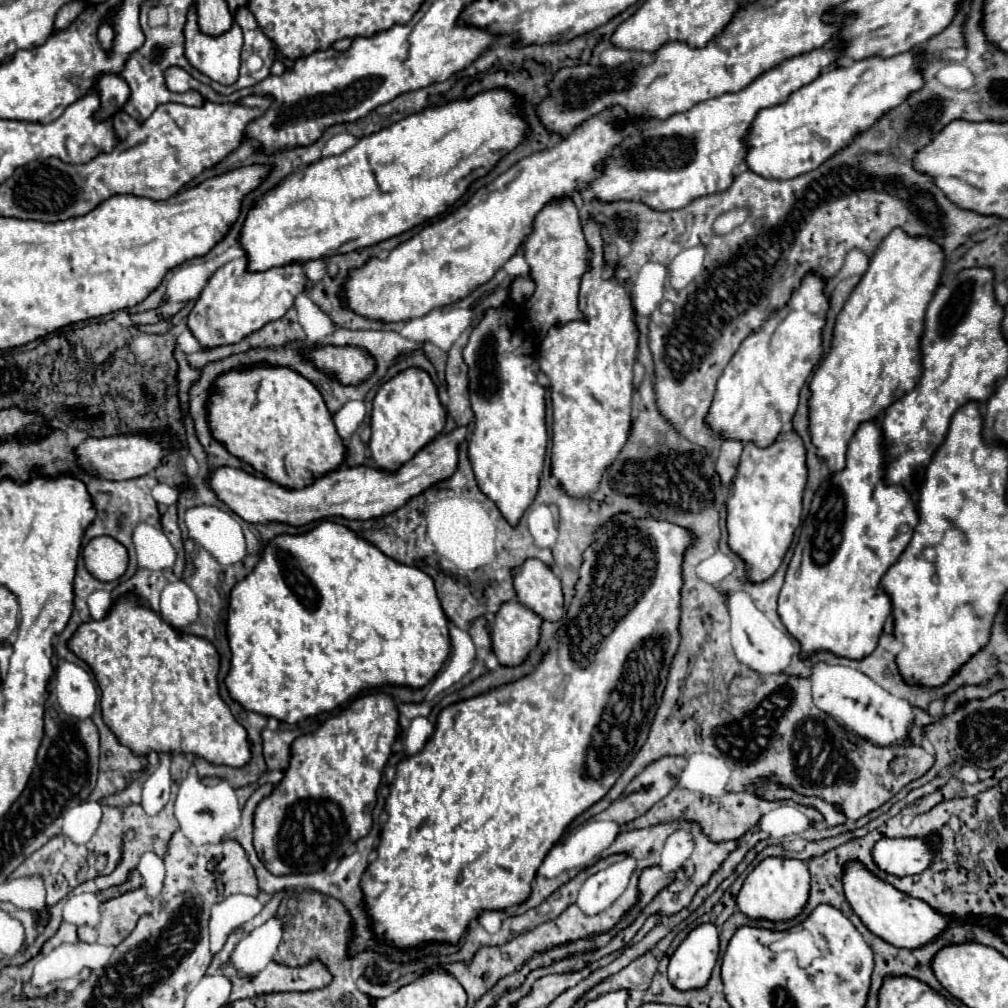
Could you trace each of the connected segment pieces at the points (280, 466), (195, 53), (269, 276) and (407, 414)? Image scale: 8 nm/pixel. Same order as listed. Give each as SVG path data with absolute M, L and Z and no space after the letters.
M259 362L253 366L223 372L213 380L205 406L213 438L217 438L217 442L221 442L221 446L225 446L229 454L239 458L241 462L251 464L257 472L261 472L269 480L279 482L281 486L303 488L315 478L339 468L345 460L343 440L337 434L321 392L307 378L301 378L301 374L289 370L287 366L271 366L267 362Z
M195 8L189 10L187 26L185 26L185 56L199 72L207 74L209 78L213 78L221 84L237 82L239 64L241 64L241 46L243 46L243 36L241 36L241 28L237 24L233 24L233 28L229 32L213 38L213 36L207 36L199 30Z
M247 256L235 258L217 268L209 278L205 290L189 314L189 330L203 348L237 344L251 332L257 332L265 324L279 320L293 306L297 294L305 290L305 284L305 262L291 262L281 268L251 272Z
M407 368L395 378L385 382L375 400L371 412L371 458L383 470L397 470L401 464L411 460L423 446L427 446L445 426L447 408L439 400L439 392L431 376L421 368Z

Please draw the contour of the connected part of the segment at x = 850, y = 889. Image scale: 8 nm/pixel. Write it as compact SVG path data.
M847 862L845 870L841 874L845 898L855 910L855 914L861 918L861 922L879 938L885 942L897 946L897 948L919 948L929 944L943 928L947 928L949 920L941 914L937 914L931 906L927 906L923 900L917 900L913 896L901 894L897 888L893 888L889 882L877 878L871 874L863 862Z

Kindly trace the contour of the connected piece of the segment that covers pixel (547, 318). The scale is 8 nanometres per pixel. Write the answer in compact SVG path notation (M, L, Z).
M561 200L545 206L535 218L533 234L525 240L523 252L531 268L531 278L537 284L533 296L527 302L529 324L545 334L557 322L571 322L577 318L583 320L585 316L577 308L577 294L579 280L587 266L587 244L575 204L571 200Z

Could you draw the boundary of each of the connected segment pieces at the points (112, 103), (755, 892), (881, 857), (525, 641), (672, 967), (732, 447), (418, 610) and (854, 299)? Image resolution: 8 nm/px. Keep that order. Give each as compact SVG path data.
M117 74L101 76L93 90L101 94L101 118L107 118L113 112L117 112L129 98L129 86Z
M765 858L743 882L743 888L737 896L737 908L749 918L767 918L767 920L789 920L797 916L809 898L809 870L803 860L797 858Z
M937 832L923 838L881 838L873 848L873 860L895 876L921 874L931 866L935 842L939 842Z
M503 602L487 624L493 654L505 666L519 664L537 644L541 618L519 602Z
M711 922L693 928L669 962L669 980L677 990L707 984L719 956L719 930Z
M727 438L721 446L721 454L717 458L717 474L721 476L721 482L725 486L729 486L735 476L741 450L743 450L743 442L737 438Z
M329 520L319 522L313 530L303 534L279 534L263 548L263 554L257 566L231 590L229 614L227 614L227 640L231 650L231 666L225 678L225 686L231 698L241 706L245 706L247 710L253 710L263 716L273 716L279 722L287 722L287 724L297 724L309 716L329 712L349 702L357 694L383 684L405 684L411 688L421 688L439 672L439 668L447 660L449 646L451 646L447 616L439 604L431 576L417 566L395 562L393 558L381 554L377 546L369 546L369 542L365 542L363 538L357 538L357 534L353 534L353 530L349 530L347 526L341 526Z
M893 230L875 250L869 270L863 274L861 282L855 286L843 310L839 312L829 356L819 364L809 384L809 430L819 456L827 462L831 472L837 472L845 466L845 452L859 424L863 420L877 418L881 410L917 386L917 374L921 374L921 350L917 350L917 342L921 342L925 310L929 298L933 298L939 286L943 266L945 254L941 254L941 246L933 246L929 238L913 238L905 234L905 230Z

